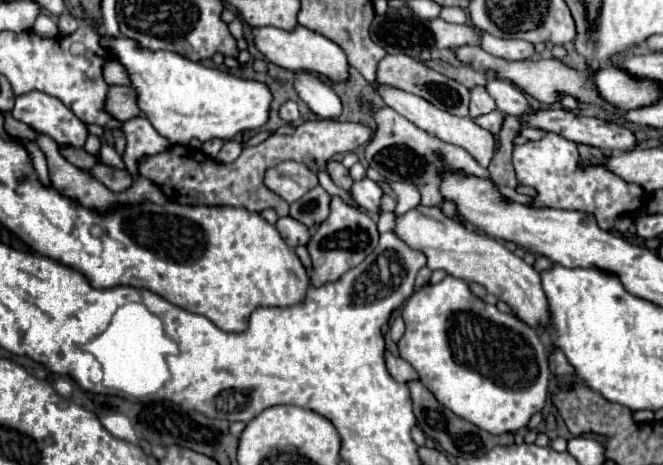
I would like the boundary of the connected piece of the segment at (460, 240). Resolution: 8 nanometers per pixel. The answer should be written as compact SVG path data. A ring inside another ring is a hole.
M417 205L405 215L395 215L393 233L401 241L405 241L411 249L425 253L427 267L431 271L443 269L445 273L457 279L475 281L483 285L499 301L505 301L509 307L513 307L513 313L523 323L529 323L535 329L545 327L545 319L549 319L549 311L545 303L545 293L541 291L539 273L531 265L527 265L521 257L505 249L497 239L473 231L471 227L459 223L457 219L447 217L441 211L441 207L425 207L425 205Z

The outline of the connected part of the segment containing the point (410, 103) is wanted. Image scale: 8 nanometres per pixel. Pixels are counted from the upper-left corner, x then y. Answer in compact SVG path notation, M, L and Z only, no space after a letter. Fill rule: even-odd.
M377 87L377 93L383 97L385 105L393 107L397 113L401 113L403 117L407 117L411 123L415 123L419 129L435 135L437 139L457 145L461 149L465 149L481 167L487 167L491 157L493 157L493 135L481 127L477 127L469 117L457 117L451 115L447 111L441 111L437 107L433 107L431 103L425 103L425 99L417 97L417 95L409 95L405 91L393 91L393 87Z

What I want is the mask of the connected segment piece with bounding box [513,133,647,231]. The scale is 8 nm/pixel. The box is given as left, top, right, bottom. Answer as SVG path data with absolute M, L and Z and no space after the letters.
M547 133L539 141L527 141L525 145L515 147L515 173L521 185L531 185L537 189L535 207L561 207L575 209L583 213L593 213L597 225L605 231L613 229L613 221L619 215L635 213L645 205L645 191L633 183L609 175L605 167L589 165L580 167L579 152L576 143L561 139L561 135Z

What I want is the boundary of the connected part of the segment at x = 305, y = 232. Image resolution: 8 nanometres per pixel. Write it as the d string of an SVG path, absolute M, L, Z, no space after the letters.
M279 217L275 227L291 249L295 249L299 245L307 245L309 239L311 239L309 229L303 223L297 223L293 217Z

